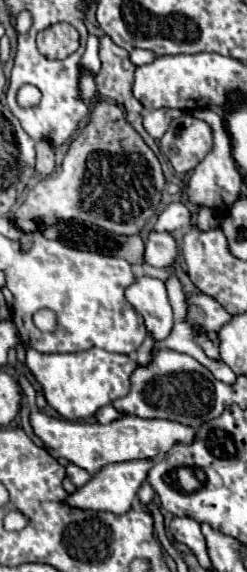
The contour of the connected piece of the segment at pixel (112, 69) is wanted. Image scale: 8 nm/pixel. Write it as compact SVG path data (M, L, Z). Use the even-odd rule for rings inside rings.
M102 36L100 60L102 68L94 76L100 96L122 104L126 112L142 112L140 102L132 96L132 70L136 66L130 62L128 50L116 46L108 36Z

